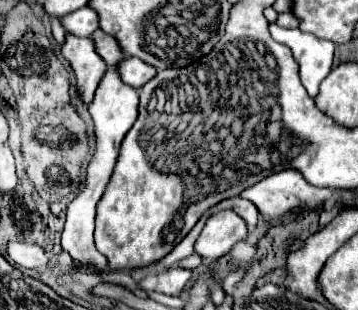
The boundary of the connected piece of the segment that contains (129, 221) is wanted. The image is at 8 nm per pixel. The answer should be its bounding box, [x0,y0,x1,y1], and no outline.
[95,109,209,271]

